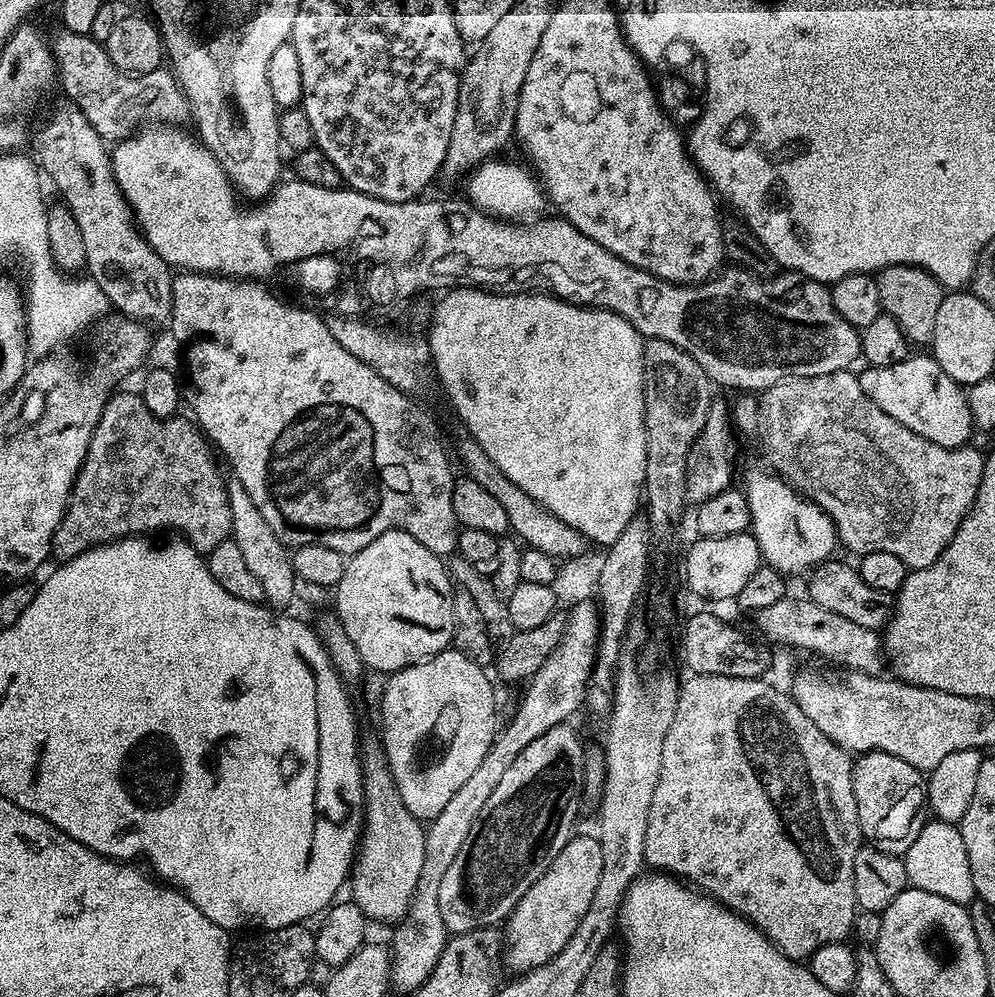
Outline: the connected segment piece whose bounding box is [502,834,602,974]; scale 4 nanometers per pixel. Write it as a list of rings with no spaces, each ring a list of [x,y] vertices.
[[[573,835],[562,846],[558,858],[548,865],[526,890],[526,894],[516,903],[516,909],[506,921],[506,947],[502,952],[505,965],[513,968],[513,973],[523,974],[531,968],[542,966],[570,942],[574,930],[582,922],[590,902],[594,902],[594,890],[598,890],[598,878],[602,874],[602,846],[595,835]]]

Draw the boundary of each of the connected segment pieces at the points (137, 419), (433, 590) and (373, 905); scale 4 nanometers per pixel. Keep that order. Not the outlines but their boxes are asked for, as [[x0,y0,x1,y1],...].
[[51,391,231,561],[335,532,454,674],[350,735,426,926]]

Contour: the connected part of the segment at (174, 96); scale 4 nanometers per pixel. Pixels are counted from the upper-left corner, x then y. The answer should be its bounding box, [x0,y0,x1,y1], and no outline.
[51,31,190,142]

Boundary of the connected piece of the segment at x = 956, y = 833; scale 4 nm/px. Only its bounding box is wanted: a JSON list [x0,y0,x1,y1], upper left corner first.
[902,819,977,906]

